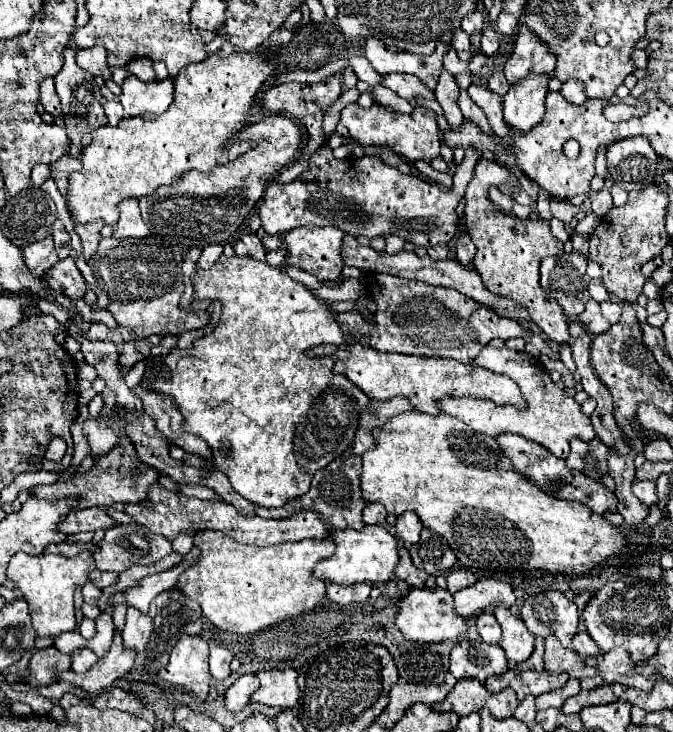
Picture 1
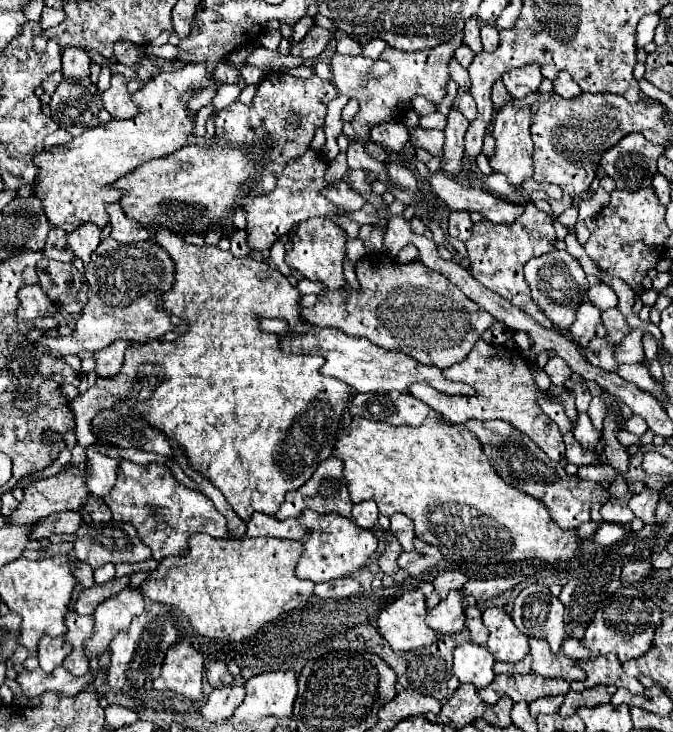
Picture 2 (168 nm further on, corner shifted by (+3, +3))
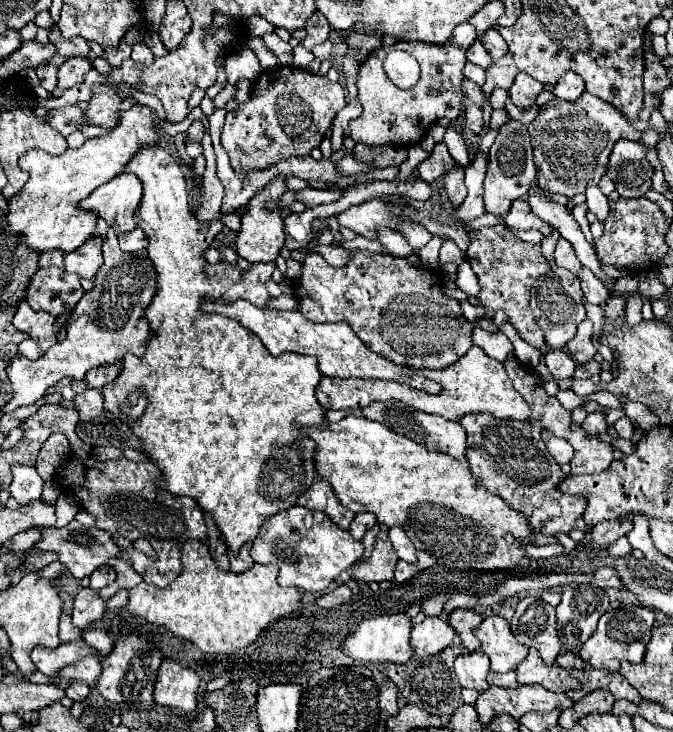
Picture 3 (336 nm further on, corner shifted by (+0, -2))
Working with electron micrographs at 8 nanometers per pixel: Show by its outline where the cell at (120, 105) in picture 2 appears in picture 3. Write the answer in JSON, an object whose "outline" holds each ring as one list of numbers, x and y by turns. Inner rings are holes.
{"outline":[[94,84,92,98,86,110,86,122,112,130,118,124,118,106,120,106,120,96,114,92,112,86]]}

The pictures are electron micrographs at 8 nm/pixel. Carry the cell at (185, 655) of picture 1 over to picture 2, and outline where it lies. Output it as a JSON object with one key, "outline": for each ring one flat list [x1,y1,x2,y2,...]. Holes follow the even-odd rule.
{"outline":[[179,641,169,647,161,675,153,681,155,689,169,689,189,699,203,699,203,655,189,641]]}

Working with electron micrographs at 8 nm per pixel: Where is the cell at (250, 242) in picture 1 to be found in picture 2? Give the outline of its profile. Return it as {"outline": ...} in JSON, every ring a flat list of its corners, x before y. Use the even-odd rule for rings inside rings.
{"outline":[[237,229,237,231,229,237,229,241,231,241,231,249,229,249,229,251,231,251,235,257,251,257,253,249,247,245,247,231]]}

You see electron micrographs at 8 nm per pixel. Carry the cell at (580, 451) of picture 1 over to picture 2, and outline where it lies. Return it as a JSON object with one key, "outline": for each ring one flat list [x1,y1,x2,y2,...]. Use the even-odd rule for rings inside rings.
{"outline":[[579,413,577,417,577,425,575,425,575,431,573,431,575,439,579,441,579,445,587,451,595,451,597,443,599,443,599,431,591,425,591,419,587,413]]}

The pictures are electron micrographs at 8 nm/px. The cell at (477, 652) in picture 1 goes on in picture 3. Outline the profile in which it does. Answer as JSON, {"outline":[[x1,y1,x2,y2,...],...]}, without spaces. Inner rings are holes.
{"outline":[[470,652,466,656,458,656,454,662,454,672,458,676,458,682,462,688,474,688,478,692,484,692,488,688,486,676,490,672,490,660,484,652]]}

